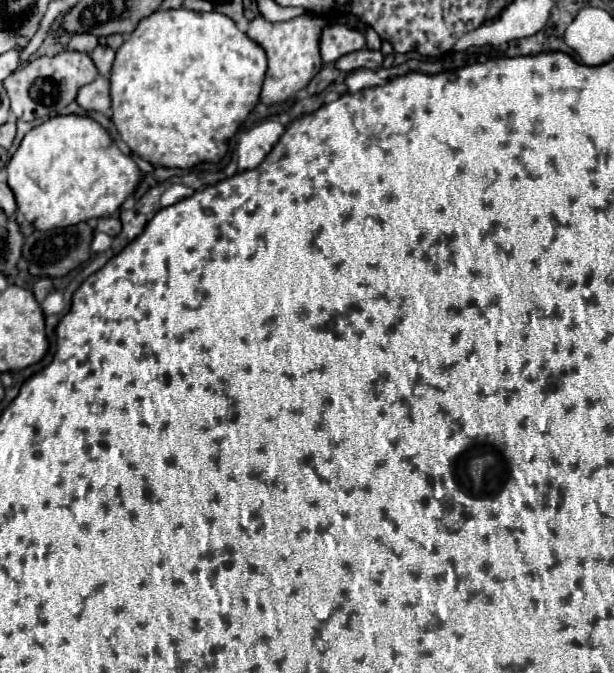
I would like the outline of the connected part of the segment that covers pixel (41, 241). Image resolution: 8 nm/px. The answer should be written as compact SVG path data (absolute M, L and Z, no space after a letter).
M79 223L75 227L59 231L33 231L23 245L23 261L33 277L63 277L75 267L83 265L89 259L89 245L93 239L93 229L89 223Z

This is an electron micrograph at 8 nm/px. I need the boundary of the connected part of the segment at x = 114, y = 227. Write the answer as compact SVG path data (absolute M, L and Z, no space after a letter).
M105 217L105 219L97 221L95 231L101 231L101 233L107 233L107 235L115 237L121 231L121 223L119 223L117 217Z

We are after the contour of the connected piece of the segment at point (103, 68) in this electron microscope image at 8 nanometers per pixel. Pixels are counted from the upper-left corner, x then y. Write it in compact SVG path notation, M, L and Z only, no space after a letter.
M97 45L95 51L91 53L91 59L97 67L97 71L103 75L103 77L109 77L111 73L111 65L113 65L113 59L115 59L115 51L107 45Z

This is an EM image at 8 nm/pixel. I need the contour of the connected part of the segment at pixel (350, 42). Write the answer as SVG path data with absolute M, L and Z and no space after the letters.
M343 23L325 25L321 31L319 47L321 47L323 61L329 65L329 63L339 61L343 55L347 55L351 51L363 49L365 47L365 35L357 29L343 25Z

